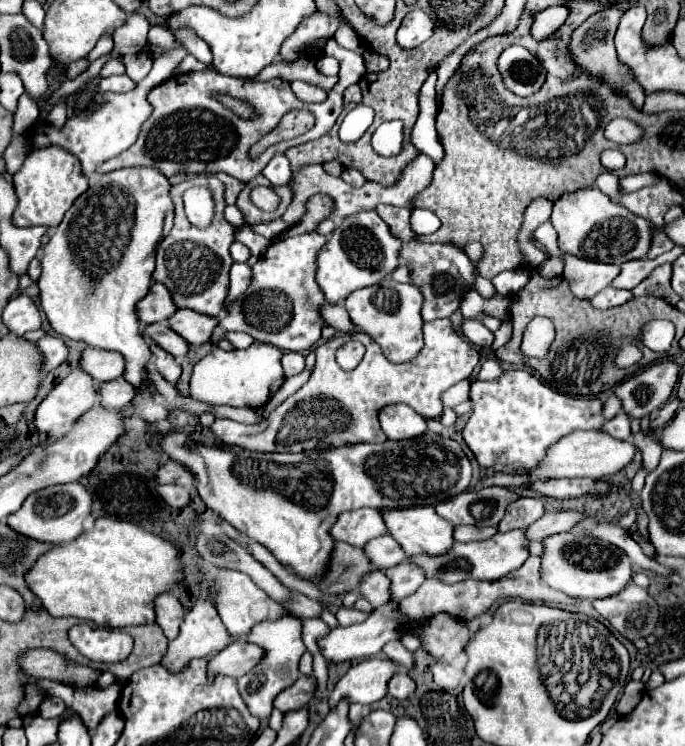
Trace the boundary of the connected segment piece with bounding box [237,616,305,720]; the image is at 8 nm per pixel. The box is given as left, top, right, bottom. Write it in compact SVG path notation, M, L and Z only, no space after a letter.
M285 616L277 622L261 622L253 626L247 640L253 644L261 644L261 648L265 648L265 658L243 678L237 678L237 688L249 712L259 720L265 720L273 710L275 696L299 678L299 658L305 652L305 644L301 640L301 620L295 616Z

